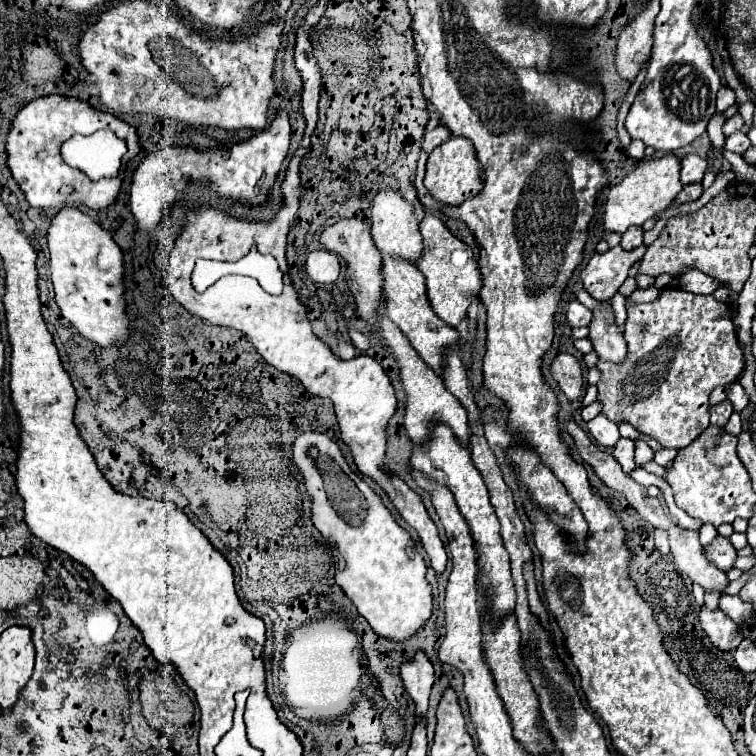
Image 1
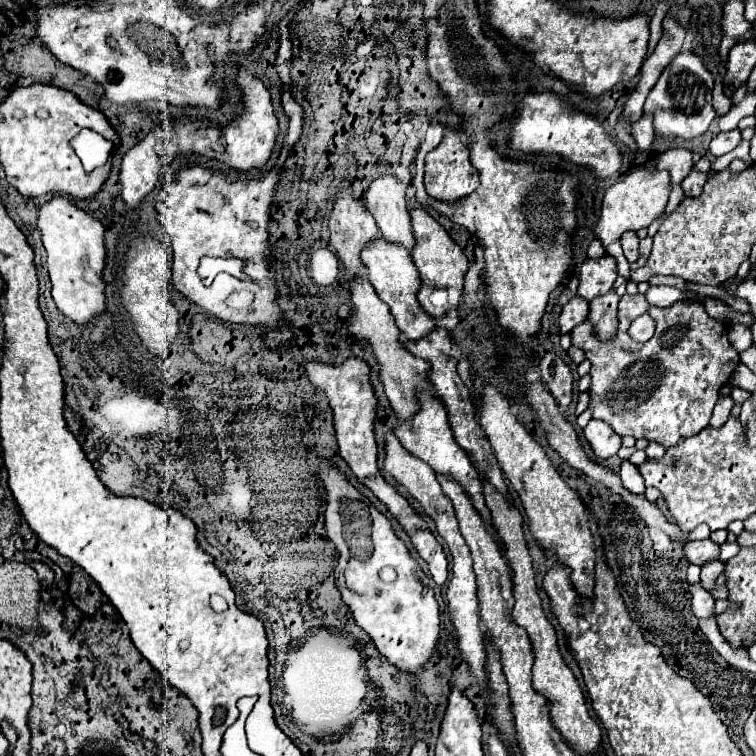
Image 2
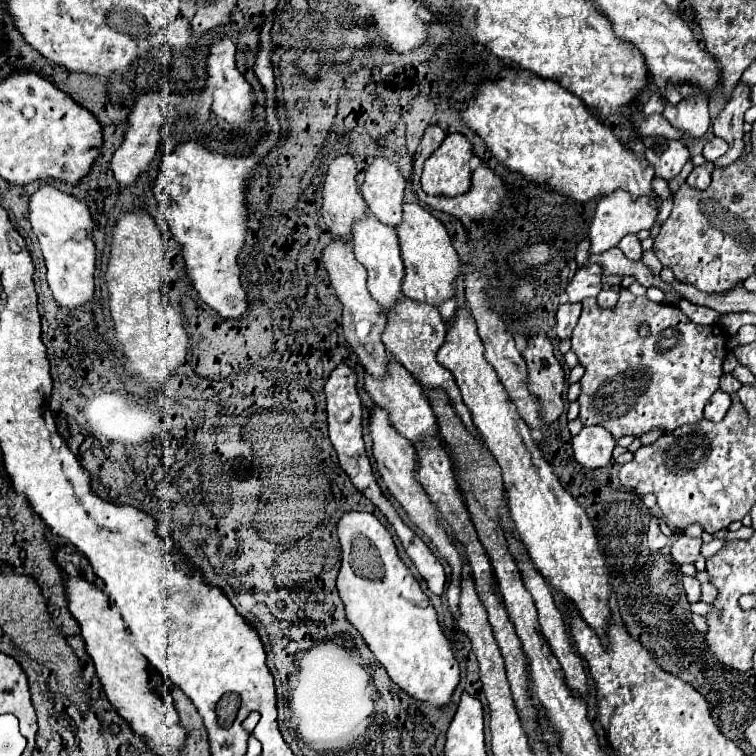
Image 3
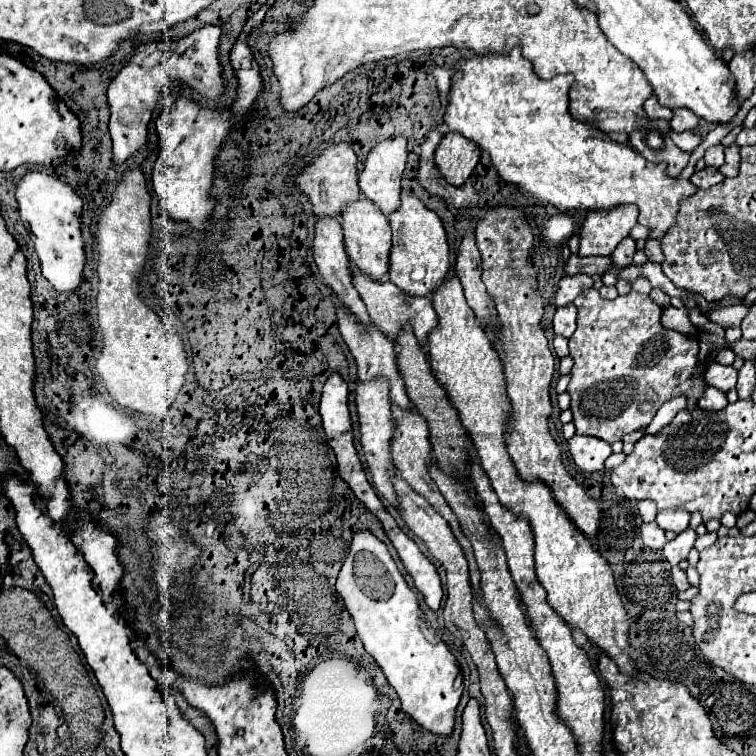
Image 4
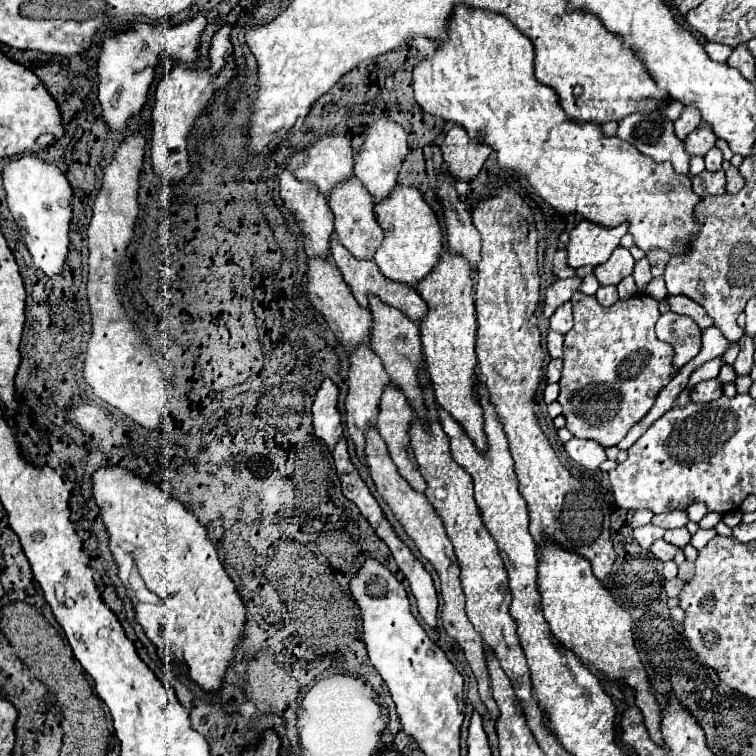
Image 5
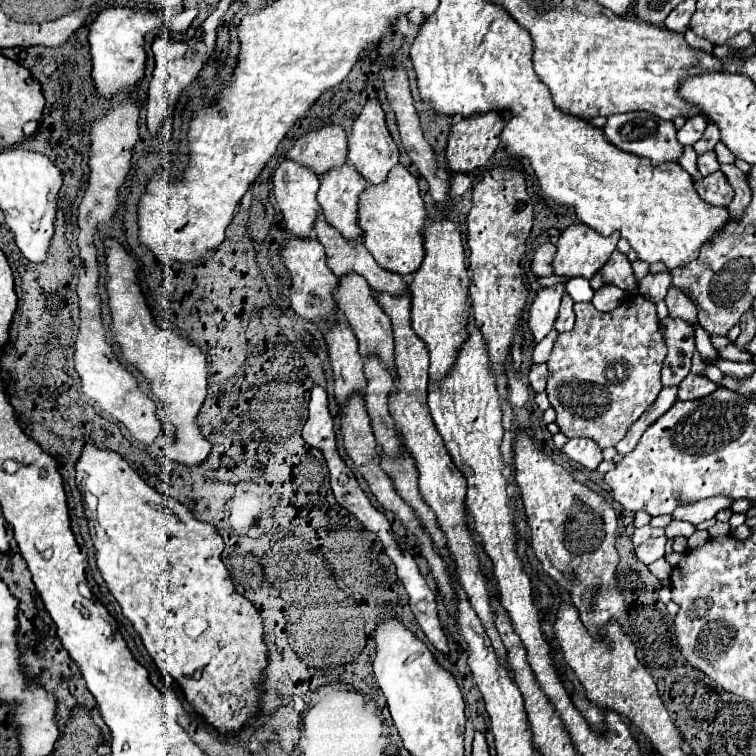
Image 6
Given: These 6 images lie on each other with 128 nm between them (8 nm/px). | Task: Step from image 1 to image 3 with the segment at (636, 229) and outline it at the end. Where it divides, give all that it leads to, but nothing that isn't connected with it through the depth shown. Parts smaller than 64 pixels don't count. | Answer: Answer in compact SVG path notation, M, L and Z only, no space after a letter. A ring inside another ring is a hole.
M636 234L624 236L624 238L620 240L618 248L624 252L624 256L626 256L628 260L640 260L640 256L642 256L642 246L640 246L640 240L636 238Z

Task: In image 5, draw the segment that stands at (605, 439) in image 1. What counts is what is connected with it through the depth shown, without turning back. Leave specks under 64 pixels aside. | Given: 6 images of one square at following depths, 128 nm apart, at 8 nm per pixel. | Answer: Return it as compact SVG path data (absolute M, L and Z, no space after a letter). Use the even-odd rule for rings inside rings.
M572 438L564 444L568 456L580 464L582 468L588 468L588 470L596 470L604 460L606 460L606 452L604 448L594 442L594 440L582 440L582 438Z

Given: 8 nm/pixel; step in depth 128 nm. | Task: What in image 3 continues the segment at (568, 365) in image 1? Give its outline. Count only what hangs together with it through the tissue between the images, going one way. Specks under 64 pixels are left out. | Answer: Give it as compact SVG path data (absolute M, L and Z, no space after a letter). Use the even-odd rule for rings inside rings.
M534 336L524 348L524 360L528 364L528 388L542 400L542 416L548 422L558 420L564 412L564 386L566 374L554 356L554 348L546 336Z

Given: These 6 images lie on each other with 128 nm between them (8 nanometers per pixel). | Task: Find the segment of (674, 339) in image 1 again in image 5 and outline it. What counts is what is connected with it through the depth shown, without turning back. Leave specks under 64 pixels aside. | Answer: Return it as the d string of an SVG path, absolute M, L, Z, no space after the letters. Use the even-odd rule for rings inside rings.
M576 292L570 302L574 306L574 328L564 336L564 368L558 396L558 402L564 408L562 414L566 416L566 428L576 438L596 440L604 448L616 446L628 430L650 412L660 390L676 376L678 370L674 366L674 350L672 344L656 338L654 324L660 310L658 300L648 294L618 300L608 308L604 308L596 296L586 296L582 292Z

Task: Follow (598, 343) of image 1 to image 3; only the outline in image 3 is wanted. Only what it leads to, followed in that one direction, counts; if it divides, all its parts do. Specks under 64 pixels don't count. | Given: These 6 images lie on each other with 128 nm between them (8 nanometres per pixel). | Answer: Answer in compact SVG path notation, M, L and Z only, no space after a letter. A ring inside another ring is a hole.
M602 290L598 294L598 306L600 308L612 308L618 302L618 292L616 290Z

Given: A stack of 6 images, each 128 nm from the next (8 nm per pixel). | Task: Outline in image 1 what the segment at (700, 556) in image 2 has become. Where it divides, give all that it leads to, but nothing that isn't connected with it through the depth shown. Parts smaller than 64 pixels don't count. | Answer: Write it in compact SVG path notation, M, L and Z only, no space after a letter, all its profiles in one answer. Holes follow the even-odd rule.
M716 536L714 542L712 542L710 546L706 546L704 552L708 552L708 558L710 558L720 570L724 570L724 572L728 572L728 570L734 566L736 558L738 558L736 548L734 548L732 542L730 542L728 538L724 538L724 536Z

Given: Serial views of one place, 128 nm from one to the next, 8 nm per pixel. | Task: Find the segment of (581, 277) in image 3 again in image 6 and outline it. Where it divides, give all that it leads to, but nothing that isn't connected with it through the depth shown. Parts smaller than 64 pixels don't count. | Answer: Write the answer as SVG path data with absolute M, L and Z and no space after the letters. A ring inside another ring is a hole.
M554 284L554 286L538 290L532 302L530 320L528 320L528 326L536 342L542 340L552 330L552 324L558 316L558 306L564 294L566 294L566 284Z

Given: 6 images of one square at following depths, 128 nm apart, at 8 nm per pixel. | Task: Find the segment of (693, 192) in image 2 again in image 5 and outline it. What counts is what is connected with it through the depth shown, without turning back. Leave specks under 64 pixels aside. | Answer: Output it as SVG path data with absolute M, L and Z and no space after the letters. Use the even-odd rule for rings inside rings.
M704 170L702 174L692 178L692 188L700 198L724 194L726 192L726 174L724 174L724 170L718 170L718 172Z

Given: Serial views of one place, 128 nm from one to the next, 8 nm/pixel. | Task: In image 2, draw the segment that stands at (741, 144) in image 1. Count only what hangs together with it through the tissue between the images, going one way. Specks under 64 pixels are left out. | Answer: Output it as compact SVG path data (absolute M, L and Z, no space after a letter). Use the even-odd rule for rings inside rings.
M730 130L730 132L720 132L712 142L710 142L710 152L714 156L722 156L732 152L738 144L742 142L740 130Z

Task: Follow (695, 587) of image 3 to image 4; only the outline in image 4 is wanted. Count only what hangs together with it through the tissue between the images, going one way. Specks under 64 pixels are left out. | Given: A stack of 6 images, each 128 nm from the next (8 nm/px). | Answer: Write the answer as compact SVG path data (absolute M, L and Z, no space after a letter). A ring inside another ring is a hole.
M678 566L672 568L672 578L674 578L674 584L676 584L676 588L678 588L680 592L684 592L684 590L690 588L690 582L688 582L688 578L686 578L686 572L680 570Z

